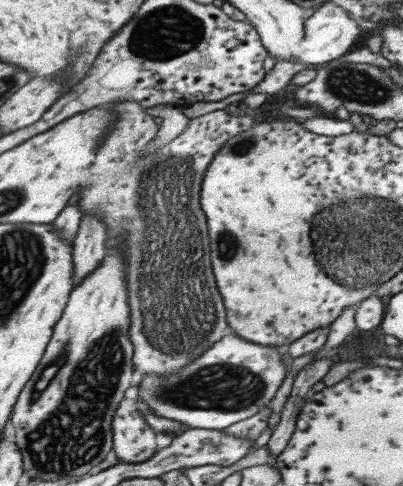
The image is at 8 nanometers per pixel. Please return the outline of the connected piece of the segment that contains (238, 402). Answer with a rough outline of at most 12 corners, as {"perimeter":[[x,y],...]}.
{"perimeter":[[231,332],[138,399],[189,429],[255,416],[279,392],[275,347]]}

